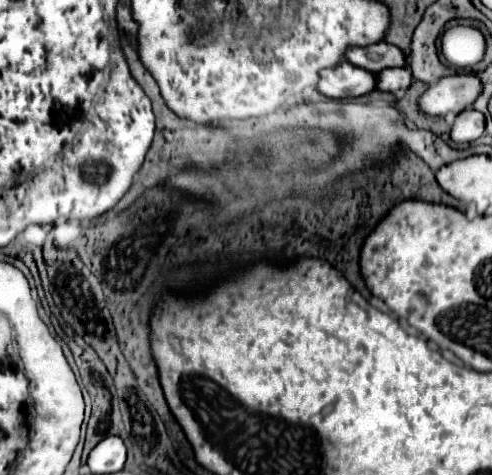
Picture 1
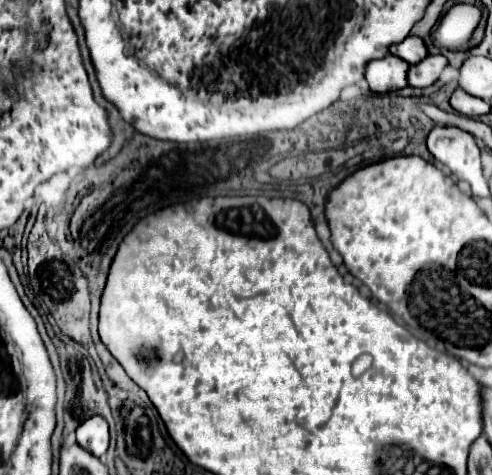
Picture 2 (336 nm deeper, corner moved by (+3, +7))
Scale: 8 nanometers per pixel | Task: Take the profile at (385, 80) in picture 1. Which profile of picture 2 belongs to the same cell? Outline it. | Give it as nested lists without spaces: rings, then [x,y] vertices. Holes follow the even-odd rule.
[[[428,55],[424,61],[410,65],[408,69],[408,85],[410,87],[430,87],[448,65],[444,55]]]

